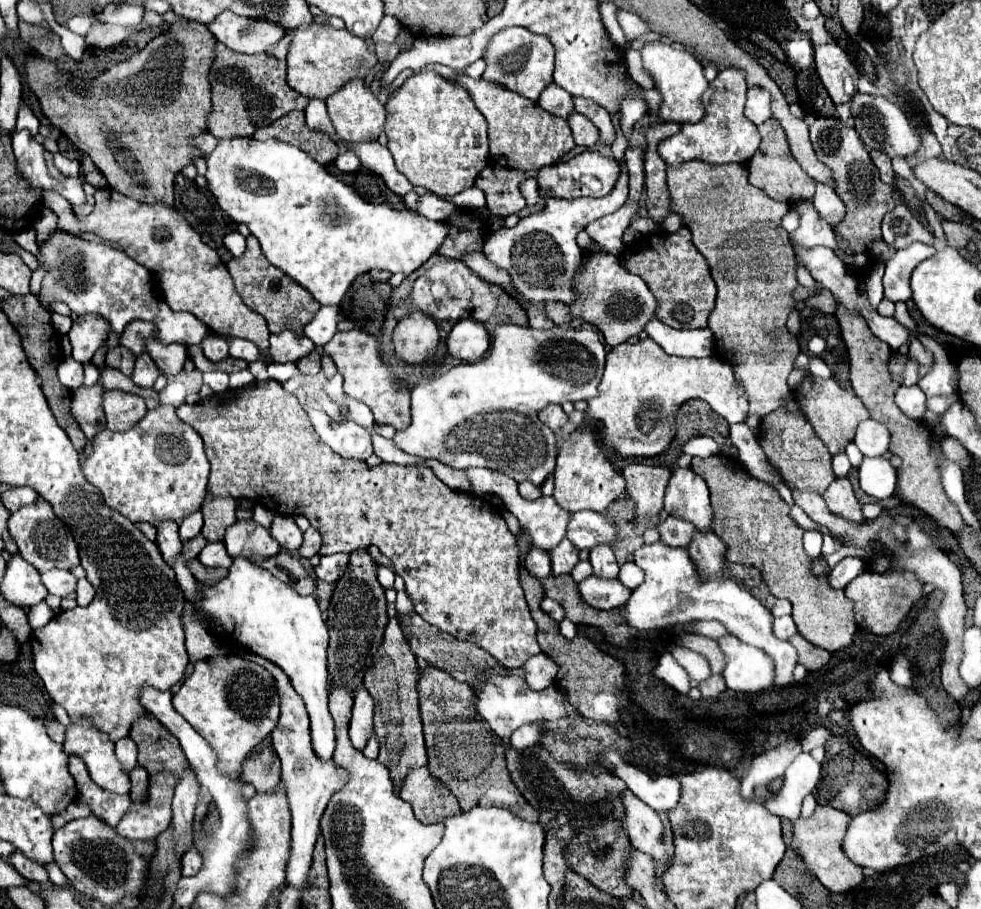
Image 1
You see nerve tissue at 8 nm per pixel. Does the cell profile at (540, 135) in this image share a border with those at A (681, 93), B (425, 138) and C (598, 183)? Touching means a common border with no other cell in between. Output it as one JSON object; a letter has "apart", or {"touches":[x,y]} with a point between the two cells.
{"A":"apart","B":{"touches":[477,108]},"C":{"touches":[545,165]}}

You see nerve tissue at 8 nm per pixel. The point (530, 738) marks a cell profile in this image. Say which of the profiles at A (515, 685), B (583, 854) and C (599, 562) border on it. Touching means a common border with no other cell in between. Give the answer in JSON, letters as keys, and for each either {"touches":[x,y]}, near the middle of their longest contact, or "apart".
{"A":{"touches":[520,726]},"B":{"touches":[521,750]},"C":"apart"}

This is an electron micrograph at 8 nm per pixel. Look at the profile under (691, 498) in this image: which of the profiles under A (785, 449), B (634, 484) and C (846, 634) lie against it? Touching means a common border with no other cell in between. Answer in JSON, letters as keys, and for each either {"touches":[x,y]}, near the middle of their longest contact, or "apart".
{"A":"apart","B":{"touches":[665,489]},"C":{"touches":[708,493]}}

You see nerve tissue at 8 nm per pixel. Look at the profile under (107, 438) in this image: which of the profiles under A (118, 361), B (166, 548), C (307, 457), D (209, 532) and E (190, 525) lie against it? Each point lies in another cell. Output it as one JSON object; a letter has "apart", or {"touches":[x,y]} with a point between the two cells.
{"A":"apart","B":{"touches":[168,521]},"C":{"touches":[202,443]},"D":{"touches":[203,501]},"E":{"touches":[189,514]}}

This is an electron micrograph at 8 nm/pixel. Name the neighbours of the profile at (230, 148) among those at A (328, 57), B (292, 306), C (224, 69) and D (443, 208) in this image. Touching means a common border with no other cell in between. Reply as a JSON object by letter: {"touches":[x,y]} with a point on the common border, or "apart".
{"A":"apart","B":{"touches":[283,271]},"C":{"touches":[236,136]},"D":{"touches":[427,218]}}

